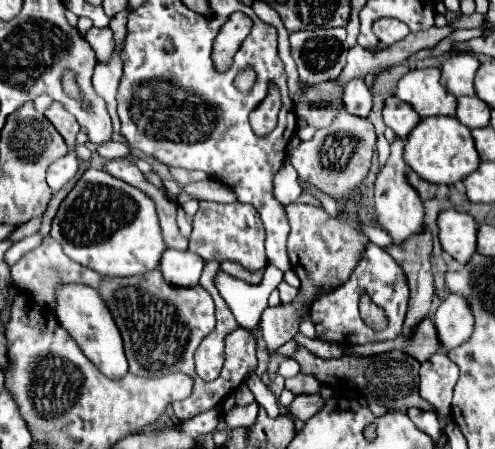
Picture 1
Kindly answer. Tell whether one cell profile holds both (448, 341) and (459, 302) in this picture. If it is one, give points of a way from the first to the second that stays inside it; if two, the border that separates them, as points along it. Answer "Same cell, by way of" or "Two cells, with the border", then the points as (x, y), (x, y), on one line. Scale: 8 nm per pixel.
Same cell, by way of (453, 338)

